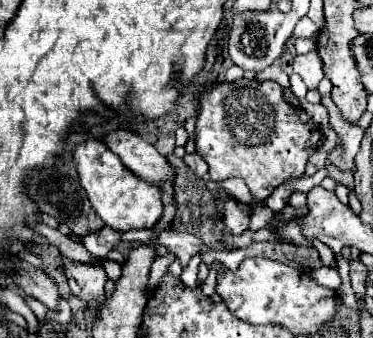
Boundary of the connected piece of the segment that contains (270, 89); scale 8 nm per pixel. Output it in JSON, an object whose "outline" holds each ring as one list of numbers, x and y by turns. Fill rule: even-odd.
{"outline":[[240,78,236,82,210,82,202,86,198,94,198,118,196,118,196,152,210,166,210,180,224,182,228,178,244,178,246,186,258,200,266,200,274,188,286,180,302,176,308,158,318,146,320,130,314,120,298,106,292,106,284,98,284,90,278,82,248,80]]}

